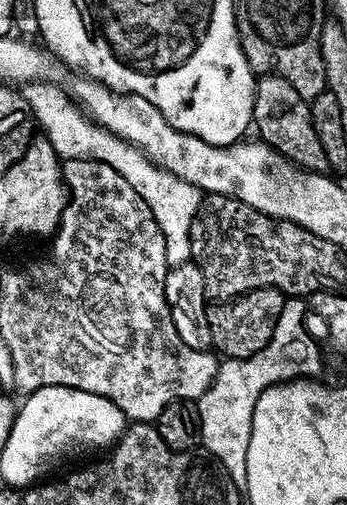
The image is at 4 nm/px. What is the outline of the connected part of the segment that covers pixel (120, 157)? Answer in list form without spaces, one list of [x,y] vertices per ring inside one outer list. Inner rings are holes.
[[[40,80],[37,82],[27,82],[20,87],[20,94],[29,104],[30,110],[33,112],[36,123],[45,133],[47,141],[53,144],[54,151],[60,156],[60,159],[68,158],[95,158],[98,162],[109,164],[114,171],[121,173],[121,176],[128,180],[129,184],[133,184],[133,188],[143,197],[145,204],[149,204],[149,208],[153,212],[153,216],[157,220],[157,224],[161,228],[161,232],[167,241],[167,261],[172,267],[179,266],[183,262],[188,261],[191,256],[191,241],[189,240],[189,232],[193,224],[193,216],[197,212],[201,201],[201,191],[193,184],[189,184],[185,180],[181,180],[175,174],[168,174],[166,170],[150,162],[141,151],[135,146],[129,145],[121,140],[115,134],[110,133],[102,126],[97,125],[91,118],[88,118],[82,109],[73,103],[69,94],[58,83],[49,80]]]

